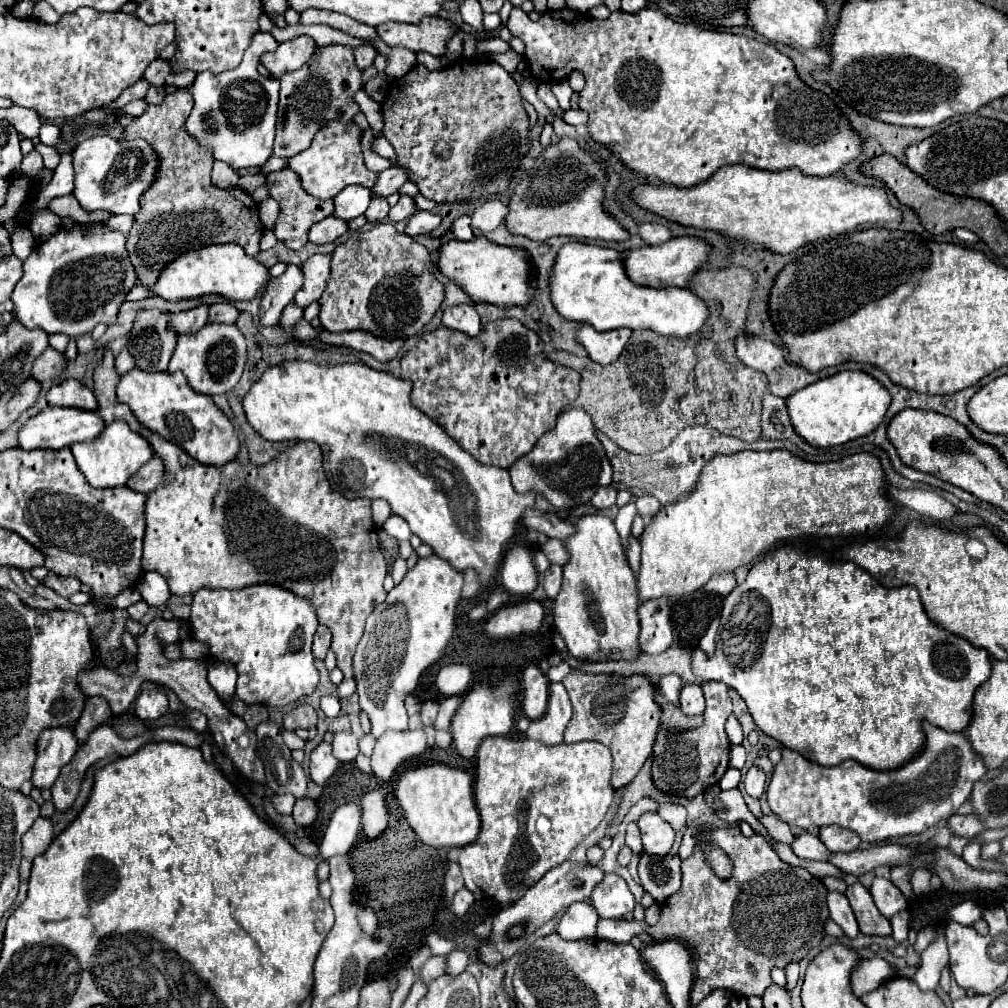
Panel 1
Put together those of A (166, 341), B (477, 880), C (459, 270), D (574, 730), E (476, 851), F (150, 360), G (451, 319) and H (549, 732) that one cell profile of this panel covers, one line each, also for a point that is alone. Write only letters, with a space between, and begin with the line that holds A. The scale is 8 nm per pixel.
A F
B E
C
D
G
H

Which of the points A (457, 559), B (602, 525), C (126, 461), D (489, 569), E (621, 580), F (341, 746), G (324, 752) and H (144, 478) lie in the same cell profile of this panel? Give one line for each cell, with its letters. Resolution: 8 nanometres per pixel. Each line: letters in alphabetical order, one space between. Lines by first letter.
A D
B E
C
F
G
H

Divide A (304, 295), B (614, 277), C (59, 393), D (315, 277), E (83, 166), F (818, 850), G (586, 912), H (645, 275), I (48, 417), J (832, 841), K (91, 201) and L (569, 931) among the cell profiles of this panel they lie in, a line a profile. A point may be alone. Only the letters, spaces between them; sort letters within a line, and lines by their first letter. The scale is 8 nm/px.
A D
B
C
E K
F
G L
H
I
J

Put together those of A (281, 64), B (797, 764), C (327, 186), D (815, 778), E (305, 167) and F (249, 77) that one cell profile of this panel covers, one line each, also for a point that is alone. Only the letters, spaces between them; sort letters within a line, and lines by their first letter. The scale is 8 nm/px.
A
B D
C E
F

